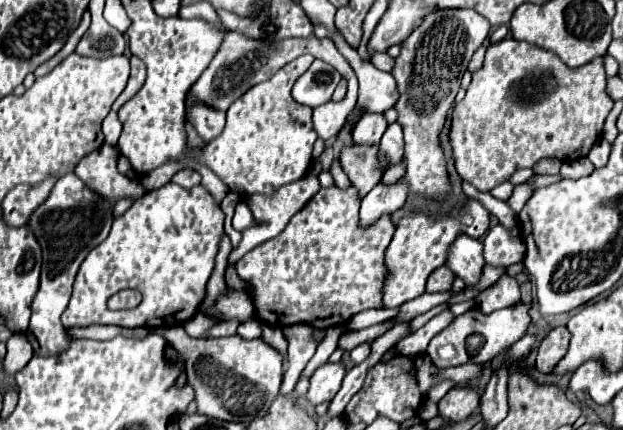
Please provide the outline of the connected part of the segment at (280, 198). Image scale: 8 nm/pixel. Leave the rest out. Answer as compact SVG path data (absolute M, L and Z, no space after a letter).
M308 173L308 177L304 177L304 181L294 181L292 185L286 185L284 189L278 189L276 191L276 197L254 197L254 219L256 223L248 229L242 231L242 241L240 245L230 253L228 257L228 263L236 263L240 257L244 257L250 249L254 249L256 245L268 241L268 239L274 239L276 235L280 235L284 231L284 227L288 225L288 221L320 191L320 181L318 181L318 175L312 175Z

